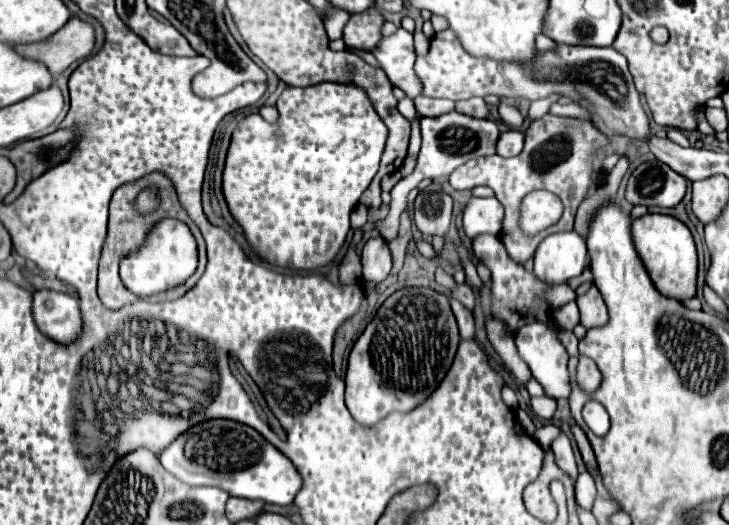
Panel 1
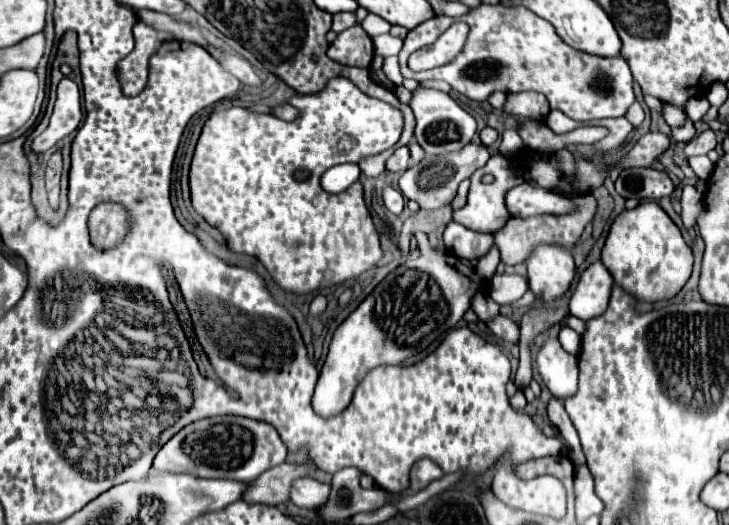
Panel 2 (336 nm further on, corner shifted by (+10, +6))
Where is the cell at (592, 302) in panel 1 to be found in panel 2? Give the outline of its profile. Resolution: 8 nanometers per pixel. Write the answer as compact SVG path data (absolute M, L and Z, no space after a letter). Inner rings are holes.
M593 262L579 278L571 300L569 312L581 320L591 320L607 310L613 278L603 262Z

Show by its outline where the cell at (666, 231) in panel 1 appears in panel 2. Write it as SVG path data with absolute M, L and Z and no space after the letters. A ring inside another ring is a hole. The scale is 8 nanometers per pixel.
M643 202L615 218L601 252L601 262L615 282L637 300L659 302L673 298L685 286L693 268L693 252L665 210L655 202Z

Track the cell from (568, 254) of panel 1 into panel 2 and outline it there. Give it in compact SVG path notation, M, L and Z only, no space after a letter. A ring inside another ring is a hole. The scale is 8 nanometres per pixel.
M541 244L527 258L529 288L537 298L551 302L561 298L575 276L575 262L567 248L557 244Z

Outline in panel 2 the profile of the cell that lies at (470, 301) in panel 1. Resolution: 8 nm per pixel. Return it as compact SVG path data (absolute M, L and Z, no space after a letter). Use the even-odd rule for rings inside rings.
M499 314L499 316L491 318L487 322L487 326L495 336L499 336L499 338L503 338L507 342L515 342L519 338L519 326L515 326L515 322L509 316Z

